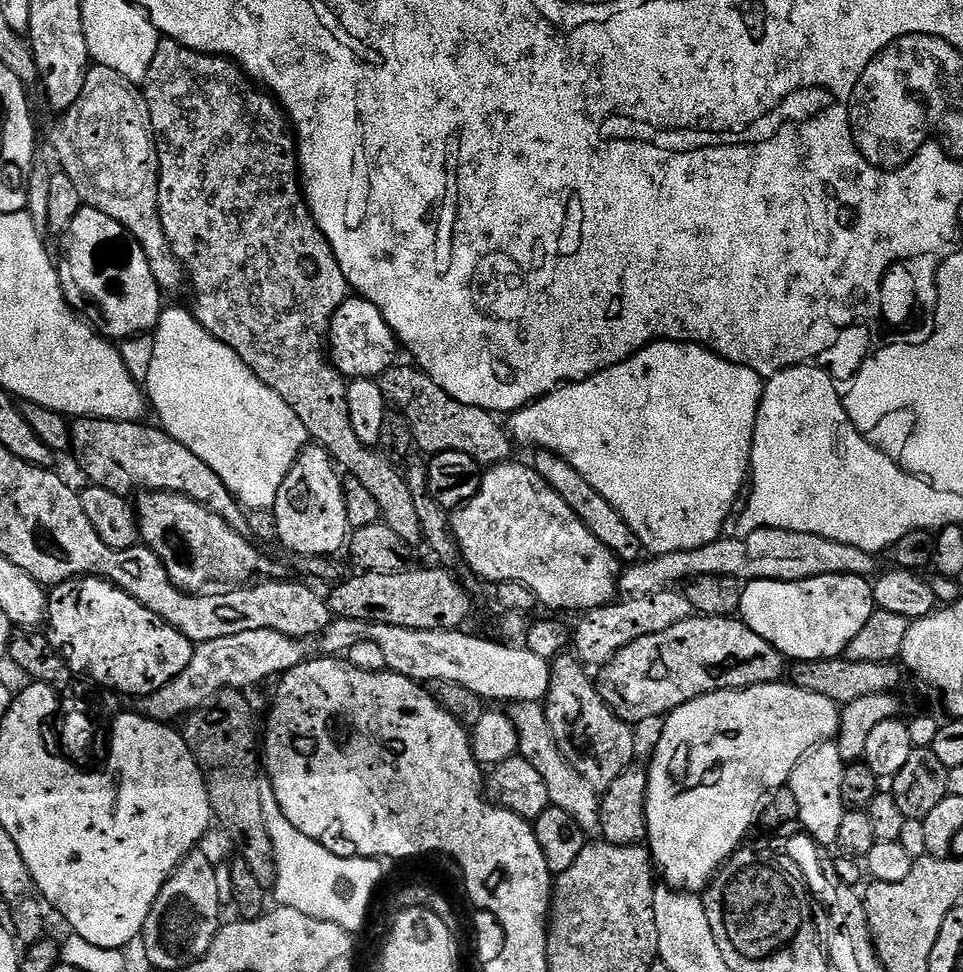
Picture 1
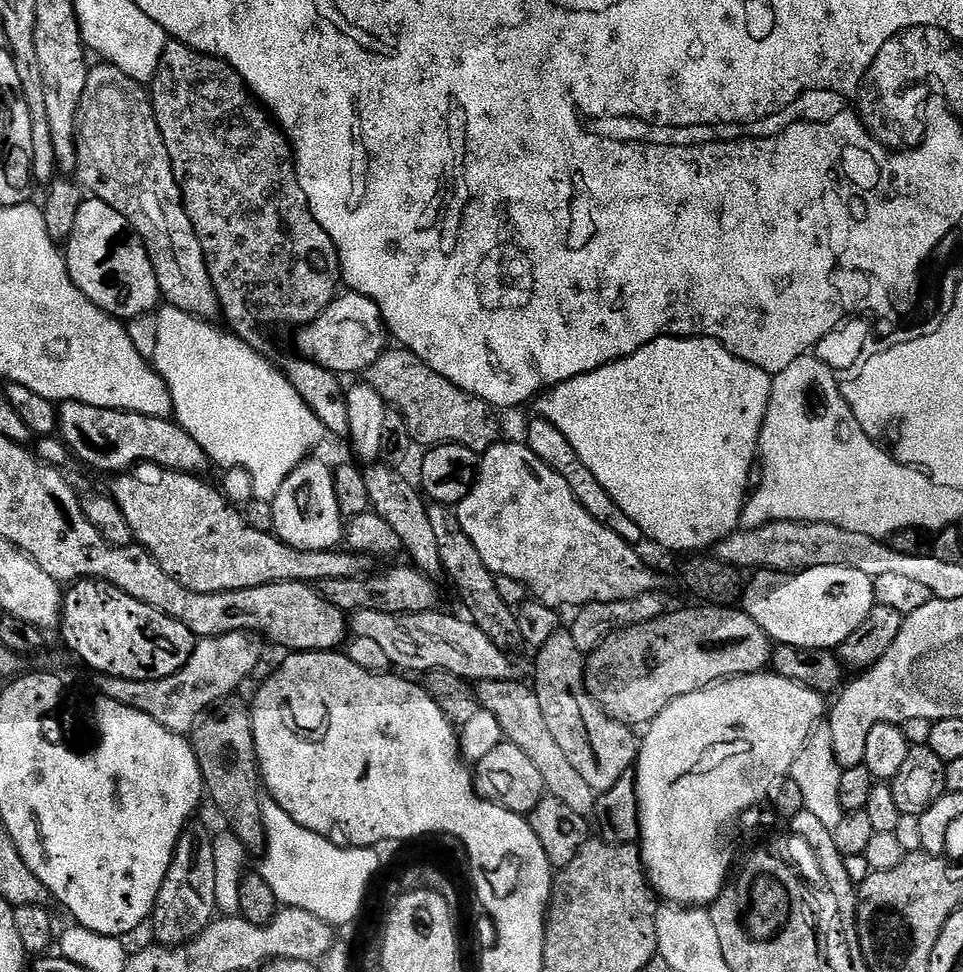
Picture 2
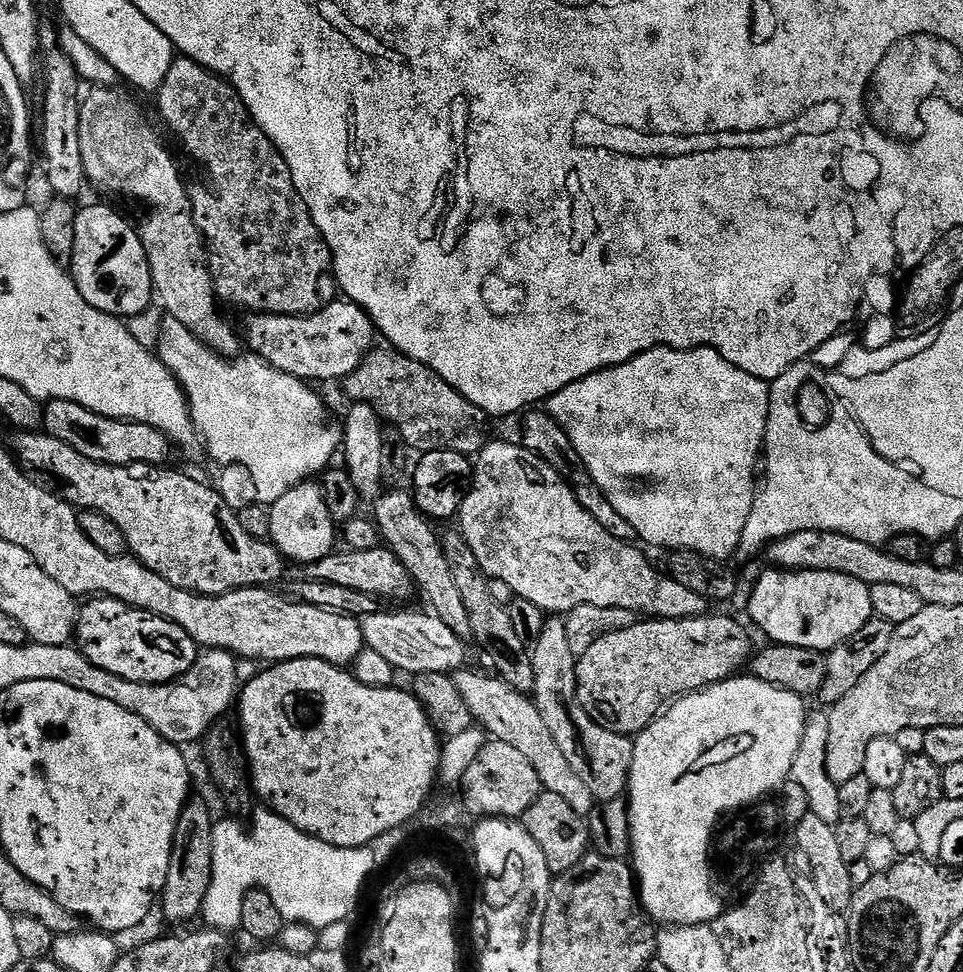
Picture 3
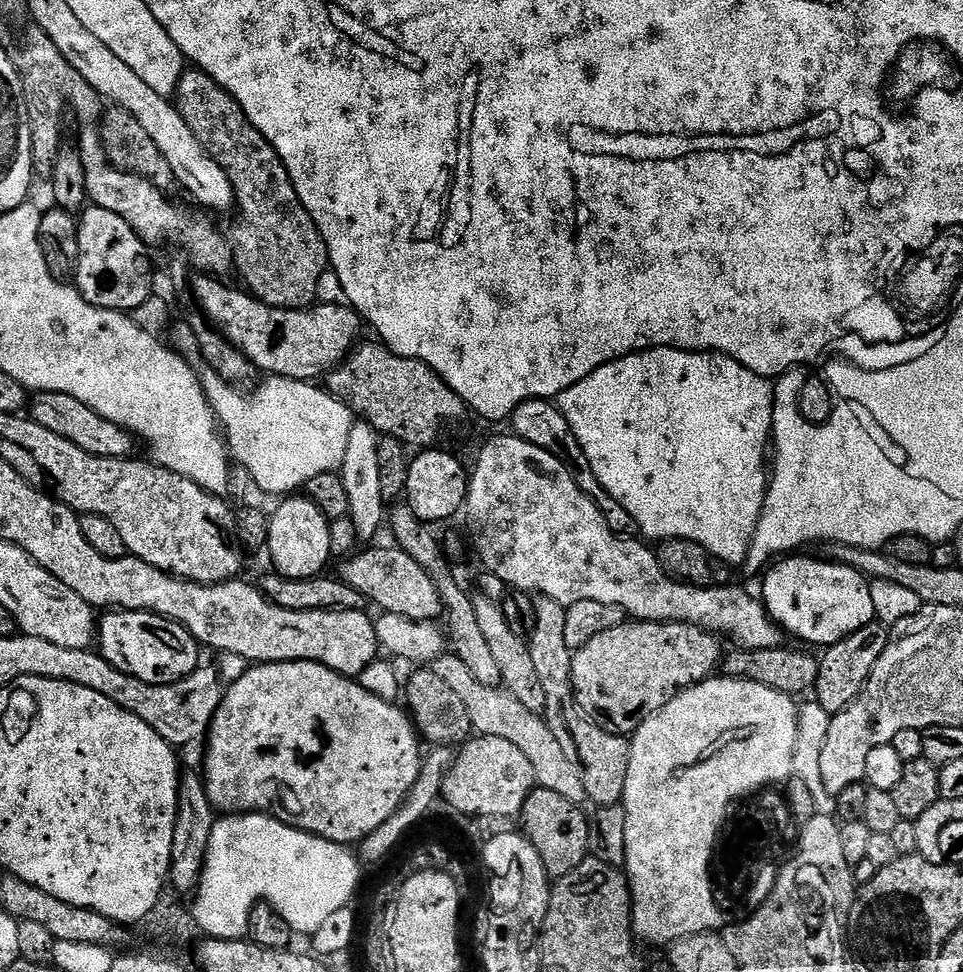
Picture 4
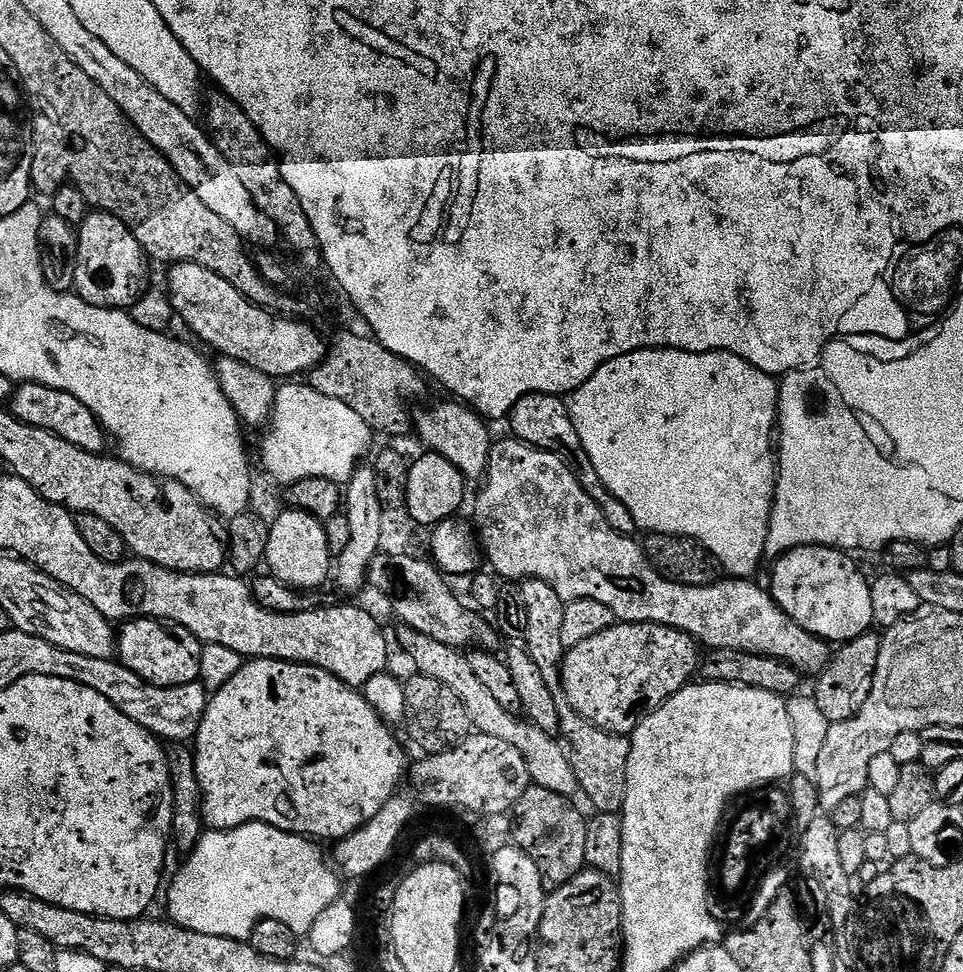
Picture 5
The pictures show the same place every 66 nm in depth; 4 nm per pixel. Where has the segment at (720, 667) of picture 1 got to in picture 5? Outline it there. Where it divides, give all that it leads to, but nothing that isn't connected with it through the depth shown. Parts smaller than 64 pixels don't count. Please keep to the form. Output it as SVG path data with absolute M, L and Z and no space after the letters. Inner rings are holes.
M617 622L602 630L602 634L594 634L594 638L586 638L586 642L578 642L578 646L565 651L564 660L560 663L562 696L575 712L582 714L582 718L594 726L613 732L615 736L631 737L632 731L640 725L646 713L661 708L671 696L693 683L701 659L701 649L690 634L661 624Z

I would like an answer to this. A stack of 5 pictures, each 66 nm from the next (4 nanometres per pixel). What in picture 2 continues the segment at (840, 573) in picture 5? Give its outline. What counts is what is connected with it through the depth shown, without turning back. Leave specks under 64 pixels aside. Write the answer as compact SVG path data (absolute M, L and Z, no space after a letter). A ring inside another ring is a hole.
M823 568L820 572L798 572L795 574L760 574L752 585L742 592L742 608L749 618L768 635L769 641L777 645L805 652L826 652L839 649L840 645L866 622L868 615L877 607L874 581L866 574Z

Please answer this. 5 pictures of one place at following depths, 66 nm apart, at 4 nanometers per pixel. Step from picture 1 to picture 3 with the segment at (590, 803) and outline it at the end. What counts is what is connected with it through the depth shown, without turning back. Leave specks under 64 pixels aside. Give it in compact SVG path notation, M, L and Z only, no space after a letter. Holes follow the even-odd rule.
M457 671L454 679L458 694L462 694L462 698L466 698L466 706L470 706L473 721L491 739L501 740L514 746L514 750L519 750L530 761L530 766L534 766L543 791L558 794L558 798L563 798L578 815L587 818L598 801L590 794L590 786L586 786L584 779L576 773L576 765L568 761L566 748L556 741L557 733L549 721L549 725L544 721L545 713L537 708L535 699L514 690L514 686L510 686L495 674L483 676L480 672L468 671Z

